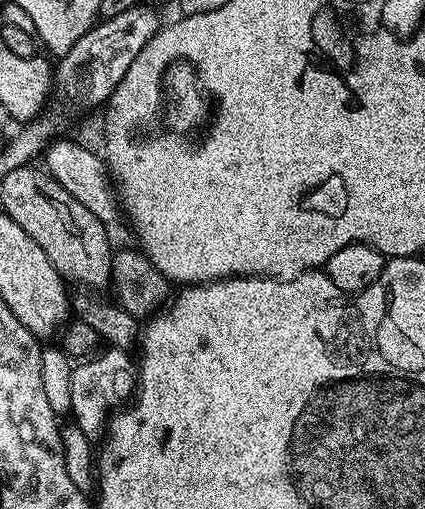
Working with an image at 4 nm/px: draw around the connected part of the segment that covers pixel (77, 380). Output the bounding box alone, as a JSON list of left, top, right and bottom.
[70,347,136,441]

